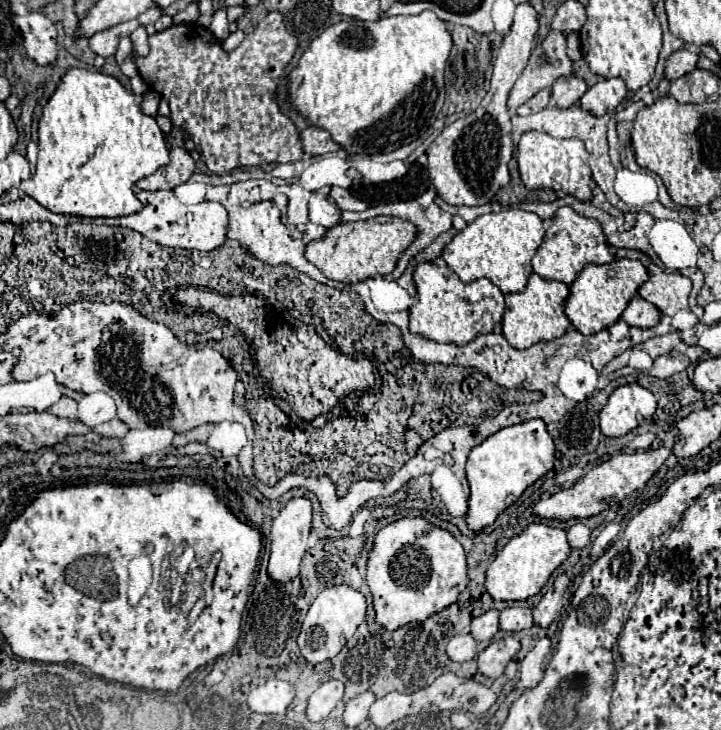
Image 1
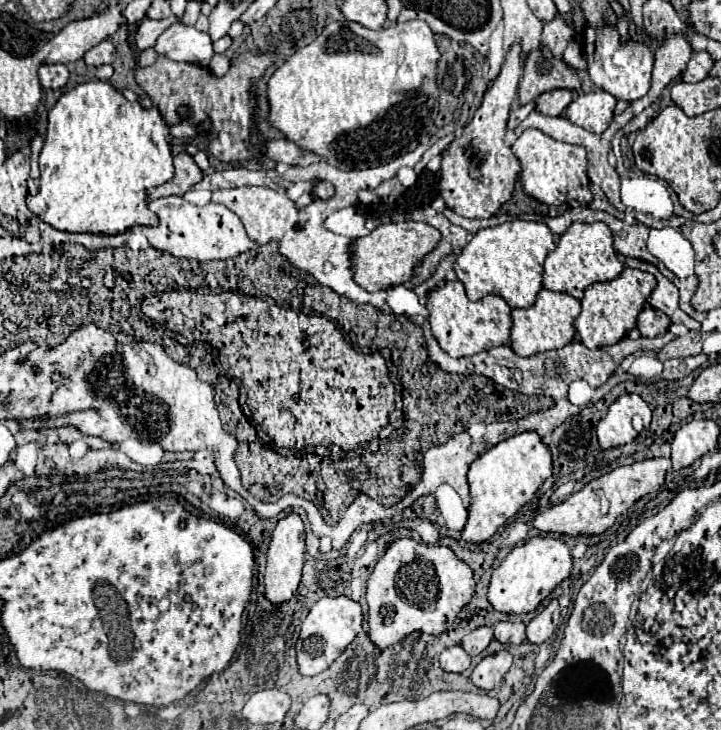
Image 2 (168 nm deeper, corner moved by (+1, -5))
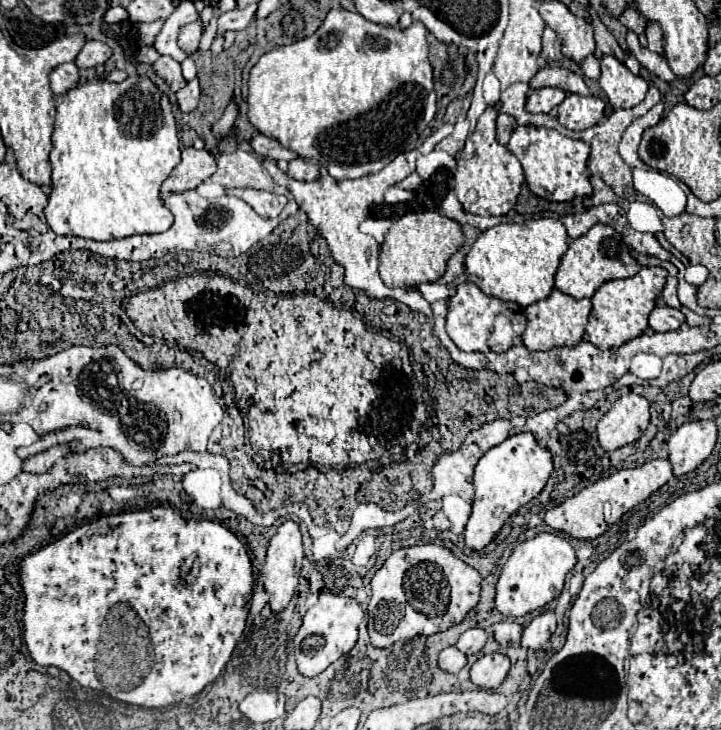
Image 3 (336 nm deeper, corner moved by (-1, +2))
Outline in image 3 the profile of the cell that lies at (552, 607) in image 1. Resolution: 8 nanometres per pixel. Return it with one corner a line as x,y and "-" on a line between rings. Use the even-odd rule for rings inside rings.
547,611
543,615
537,615
523,631
523,637
521,637
521,647
525,649
541,649
549,637
553,635
555,631
555,613
553,611

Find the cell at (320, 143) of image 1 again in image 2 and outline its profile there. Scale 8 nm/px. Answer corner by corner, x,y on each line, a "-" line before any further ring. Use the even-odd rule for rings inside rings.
287,138
269,140
267,158
275,160
277,164
289,164
289,166
309,166
313,162
323,160
319,154
303,150
303,148
299,148
295,142
291,142

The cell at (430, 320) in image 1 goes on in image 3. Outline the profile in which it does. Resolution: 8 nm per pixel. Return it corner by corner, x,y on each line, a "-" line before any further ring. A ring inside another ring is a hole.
461,283
457,287
457,293
449,299
447,333
461,351
503,353
513,347
517,337
523,335
527,327
527,317
523,317
523,313
525,311
513,303
485,295
477,285

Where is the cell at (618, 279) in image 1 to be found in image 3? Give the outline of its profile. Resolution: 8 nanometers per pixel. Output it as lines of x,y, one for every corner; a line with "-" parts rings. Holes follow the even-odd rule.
643,267
637,275
627,279
615,279
597,289
593,295
593,311
589,315
587,337
589,341
601,349
621,347
623,343
643,335
647,331
647,317
655,307
657,297
661,295
667,281
667,271
663,267

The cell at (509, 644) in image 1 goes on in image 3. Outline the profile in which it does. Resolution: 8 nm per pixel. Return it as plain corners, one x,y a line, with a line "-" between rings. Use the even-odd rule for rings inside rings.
491,653
477,659
471,667
471,681
481,689
497,689
509,671
509,659
503,653

